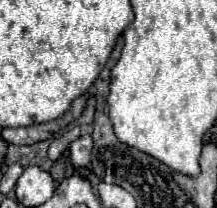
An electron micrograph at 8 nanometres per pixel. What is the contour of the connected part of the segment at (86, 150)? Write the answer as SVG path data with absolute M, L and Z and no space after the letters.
M89 134L79 136L71 146L69 146L69 156L71 156L71 164L75 168L85 168L91 164L91 148L93 148L93 138Z

